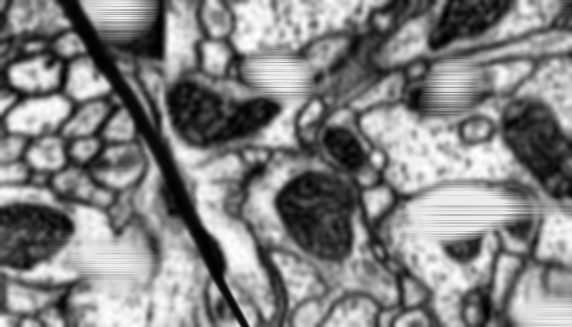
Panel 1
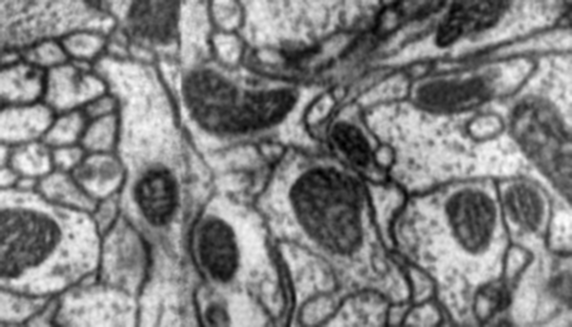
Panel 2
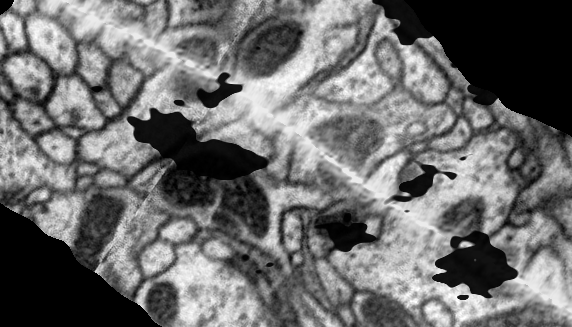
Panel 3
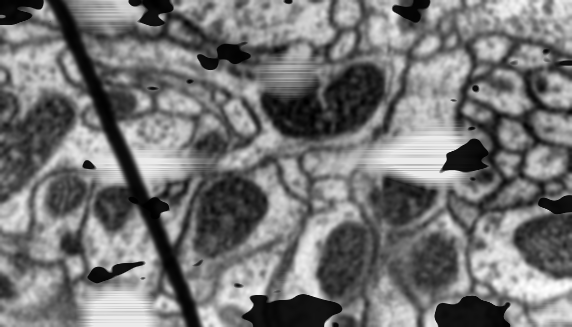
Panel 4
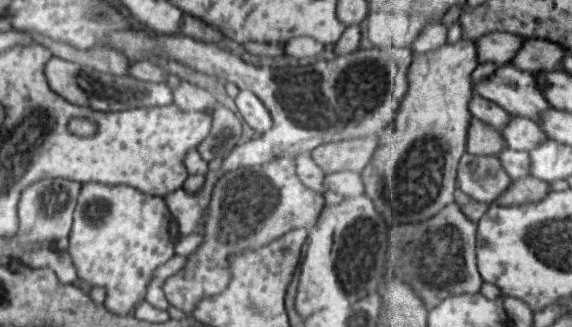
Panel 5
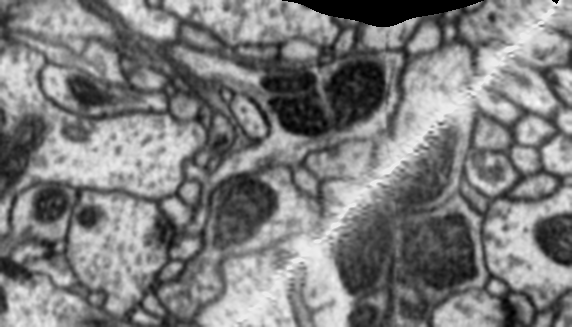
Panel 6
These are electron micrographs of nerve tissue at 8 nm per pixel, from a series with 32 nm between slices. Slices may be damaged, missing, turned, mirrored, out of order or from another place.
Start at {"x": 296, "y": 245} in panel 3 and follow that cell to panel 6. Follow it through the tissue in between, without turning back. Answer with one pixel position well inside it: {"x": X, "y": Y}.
{"x": 247, "y": 113}

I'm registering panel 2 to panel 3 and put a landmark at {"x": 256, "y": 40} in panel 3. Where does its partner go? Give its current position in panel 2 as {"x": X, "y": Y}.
{"x": 199, "y": 248}

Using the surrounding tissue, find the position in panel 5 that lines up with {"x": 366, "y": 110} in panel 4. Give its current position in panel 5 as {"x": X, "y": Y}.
{"x": 374, "y": 106}

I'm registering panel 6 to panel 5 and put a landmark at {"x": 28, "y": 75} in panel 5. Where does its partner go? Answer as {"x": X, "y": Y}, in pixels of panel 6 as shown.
{"x": 23, "y": 81}

